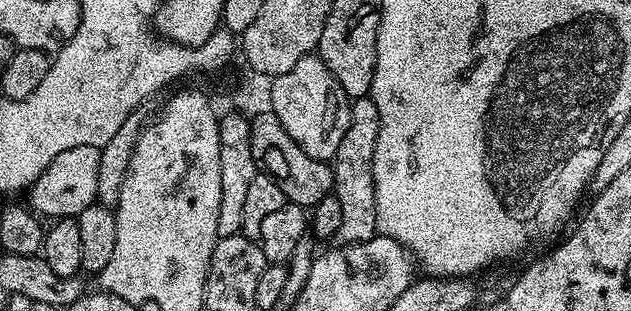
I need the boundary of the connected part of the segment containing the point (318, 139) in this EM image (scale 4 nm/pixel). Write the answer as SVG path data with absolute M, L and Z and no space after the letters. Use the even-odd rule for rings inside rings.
M313 54L298 58L286 74L275 77L272 81L271 111L282 122L282 130L298 142L298 146L310 158L318 158L329 162L335 161L338 142L342 142L342 134L346 134L346 126L350 126L350 110L352 105L345 96L342 86L326 70L319 55Z

